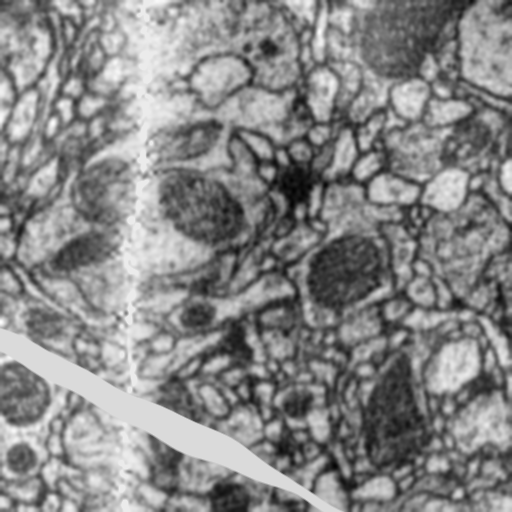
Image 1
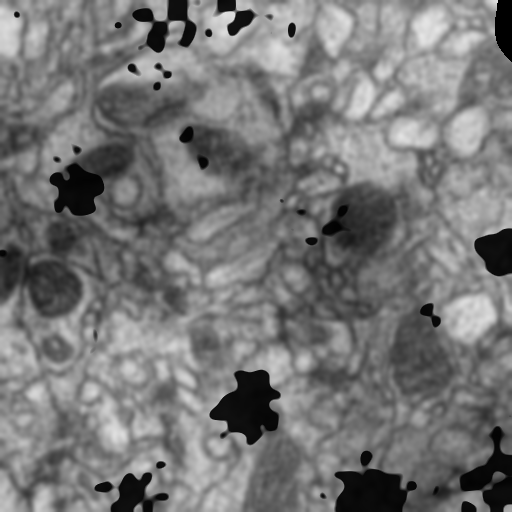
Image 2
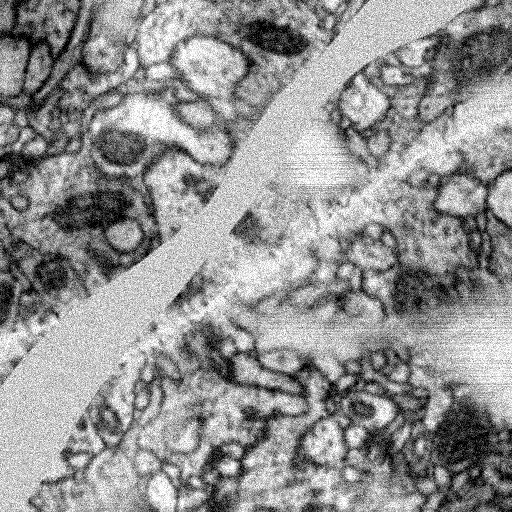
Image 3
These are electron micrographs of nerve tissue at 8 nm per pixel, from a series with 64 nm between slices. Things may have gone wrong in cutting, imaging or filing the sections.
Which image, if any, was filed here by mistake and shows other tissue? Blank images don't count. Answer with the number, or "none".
none

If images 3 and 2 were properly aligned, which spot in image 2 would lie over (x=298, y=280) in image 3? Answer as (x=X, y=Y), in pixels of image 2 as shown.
(x=251, y=213)

